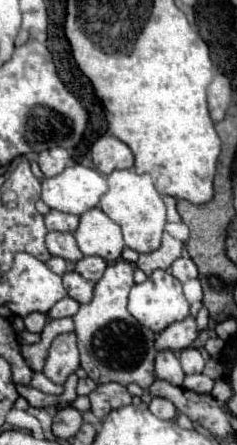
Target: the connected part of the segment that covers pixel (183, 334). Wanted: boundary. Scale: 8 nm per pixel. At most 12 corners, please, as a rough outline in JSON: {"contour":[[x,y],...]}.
{"contour":[[195,317],[169,325],[155,349],[181,351],[197,339]]}

